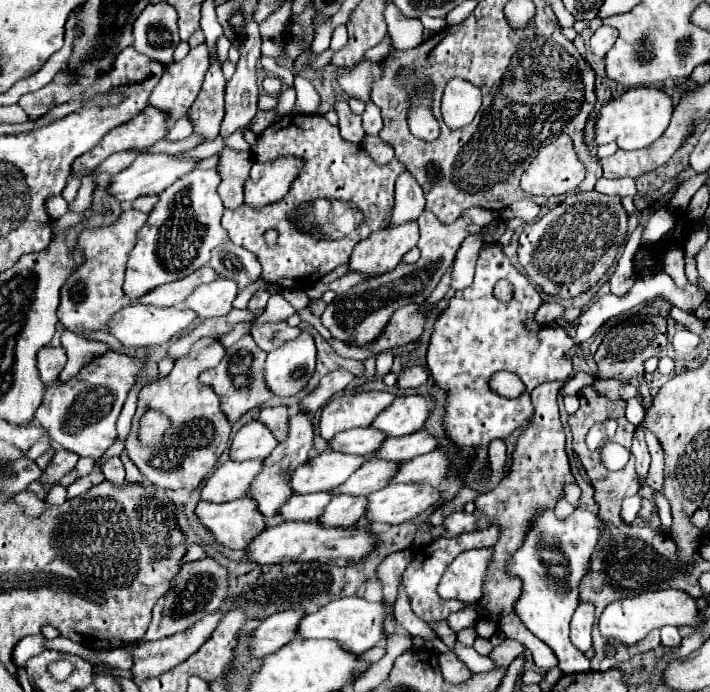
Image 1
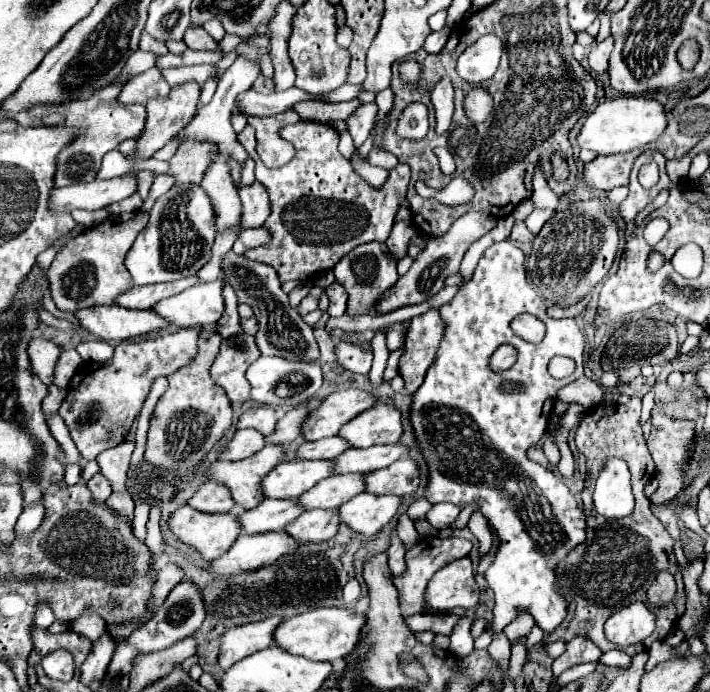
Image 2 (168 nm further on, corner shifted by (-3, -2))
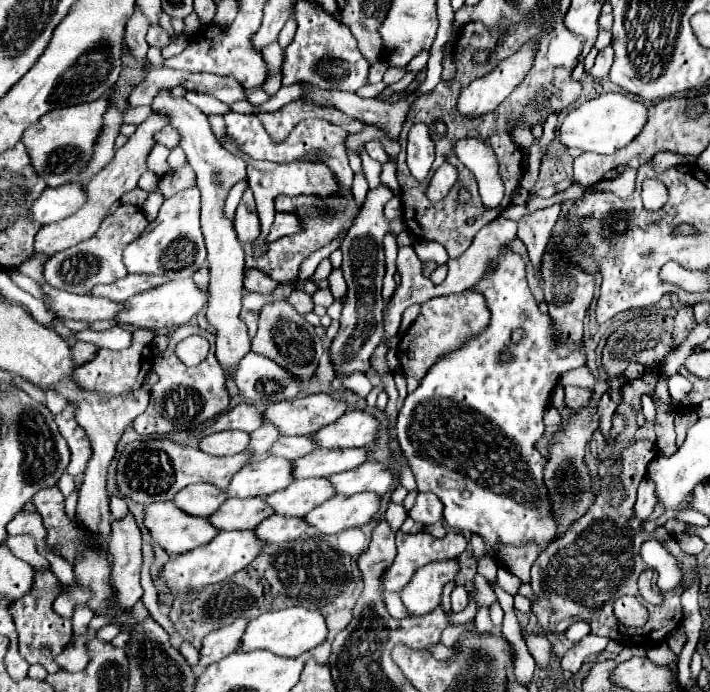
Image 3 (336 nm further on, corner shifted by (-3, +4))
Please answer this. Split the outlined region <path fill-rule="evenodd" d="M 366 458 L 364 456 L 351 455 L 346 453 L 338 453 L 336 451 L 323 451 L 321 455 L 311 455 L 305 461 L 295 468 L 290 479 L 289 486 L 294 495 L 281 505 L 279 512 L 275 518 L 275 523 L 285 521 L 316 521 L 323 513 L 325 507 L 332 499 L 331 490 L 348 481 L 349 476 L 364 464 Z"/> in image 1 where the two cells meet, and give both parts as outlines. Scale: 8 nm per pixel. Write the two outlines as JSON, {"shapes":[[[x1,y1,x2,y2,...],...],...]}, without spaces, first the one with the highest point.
{"shapes":[[[323,451,321,455,311,455,295,468,290,479,291,492,296,495,331,492,333,488,348,481,349,476,364,464,364,456]],[[331,492,291,495,289,500,281,505,274,521,316,521,331,499]]]}

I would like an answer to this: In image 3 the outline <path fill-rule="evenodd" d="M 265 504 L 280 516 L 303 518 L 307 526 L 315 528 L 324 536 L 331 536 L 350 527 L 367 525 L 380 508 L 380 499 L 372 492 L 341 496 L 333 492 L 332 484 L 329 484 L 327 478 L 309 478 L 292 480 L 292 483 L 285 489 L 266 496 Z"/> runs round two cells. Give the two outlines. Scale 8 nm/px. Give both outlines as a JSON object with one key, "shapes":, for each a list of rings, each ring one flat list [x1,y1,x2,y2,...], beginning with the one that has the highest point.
{"shapes":[[[327,478,292,480,285,489,266,496,265,504,280,516,303,518,334,495,332,484]],[[372,492,356,493,352,496,335,494,306,513,303,519,307,526,315,528,324,536,331,536,350,527,367,525,379,508,379,496]]]}

